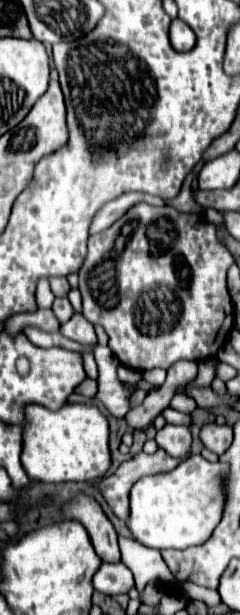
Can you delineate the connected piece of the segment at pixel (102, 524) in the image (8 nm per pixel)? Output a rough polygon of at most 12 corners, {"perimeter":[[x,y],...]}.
{"perimeter":[[91,498],[71,500],[65,516],[81,520],[97,556],[121,562],[115,528]]}

